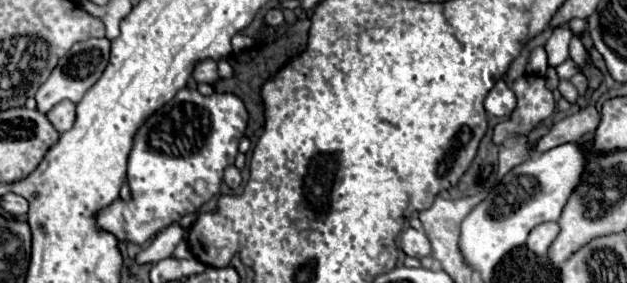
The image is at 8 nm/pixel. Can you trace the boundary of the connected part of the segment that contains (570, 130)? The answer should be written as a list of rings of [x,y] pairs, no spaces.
[[[589,105],[581,111],[577,111],[575,115],[553,125],[551,131],[539,141],[533,155],[541,155],[553,147],[563,145],[563,143],[573,143],[575,139],[587,135],[587,131],[595,131],[599,127],[599,121],[601,121],[601,113],[597,111],[595,105]]]

